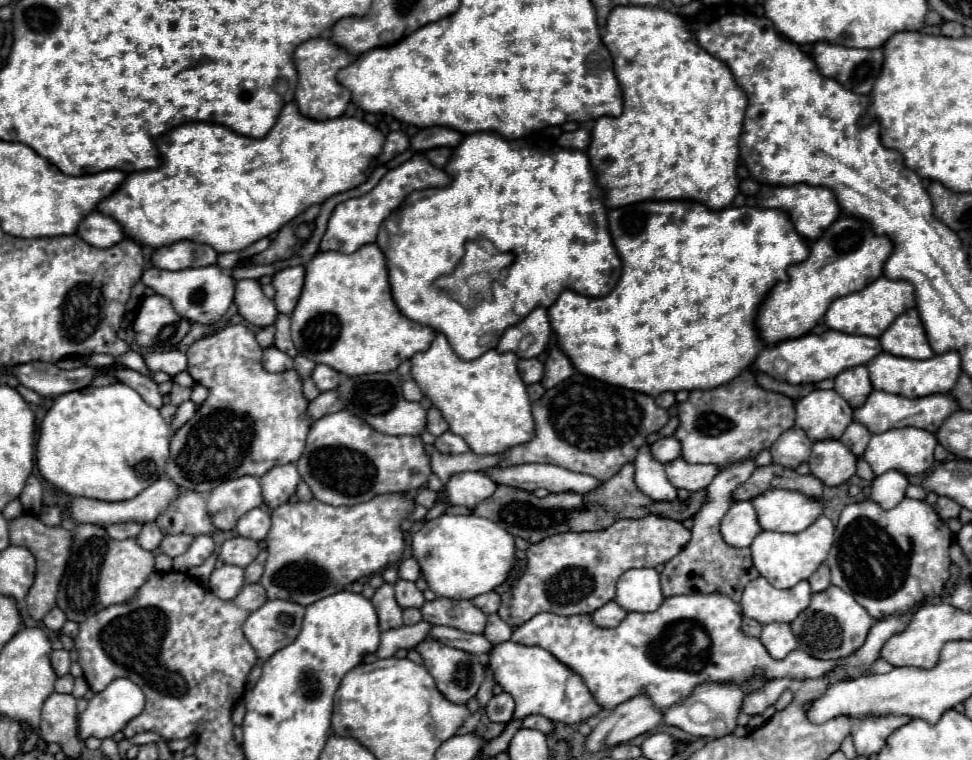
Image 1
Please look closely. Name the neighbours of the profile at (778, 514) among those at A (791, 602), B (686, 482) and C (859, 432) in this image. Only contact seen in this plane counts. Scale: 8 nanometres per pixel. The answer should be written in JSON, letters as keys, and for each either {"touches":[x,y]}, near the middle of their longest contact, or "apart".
{"A":"apart","B":"apart","C":"apart"}

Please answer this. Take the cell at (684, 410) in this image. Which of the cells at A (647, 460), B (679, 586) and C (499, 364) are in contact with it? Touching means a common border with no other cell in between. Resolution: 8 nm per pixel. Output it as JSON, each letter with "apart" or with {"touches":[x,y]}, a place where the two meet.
{"A":"apart","B":{"touches":[737,460]},"C":"apart"}

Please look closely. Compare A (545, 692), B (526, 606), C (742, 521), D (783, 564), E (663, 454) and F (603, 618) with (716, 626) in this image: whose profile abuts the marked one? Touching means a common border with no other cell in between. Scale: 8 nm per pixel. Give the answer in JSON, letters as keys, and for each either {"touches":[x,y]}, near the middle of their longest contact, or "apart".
{"A":{"touches":[564,664]},"B":{"touches":[551,612]},"C":"apart","D":"apart","E":"apart","F":{"touches":[606,626]}}

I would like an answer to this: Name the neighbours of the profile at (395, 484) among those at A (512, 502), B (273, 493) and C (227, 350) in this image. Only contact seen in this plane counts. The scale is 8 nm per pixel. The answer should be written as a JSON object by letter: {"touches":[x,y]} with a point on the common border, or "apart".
{"A":"apart","B":{"touches":[298,471]},"C":{"touches":[305,442]}}

